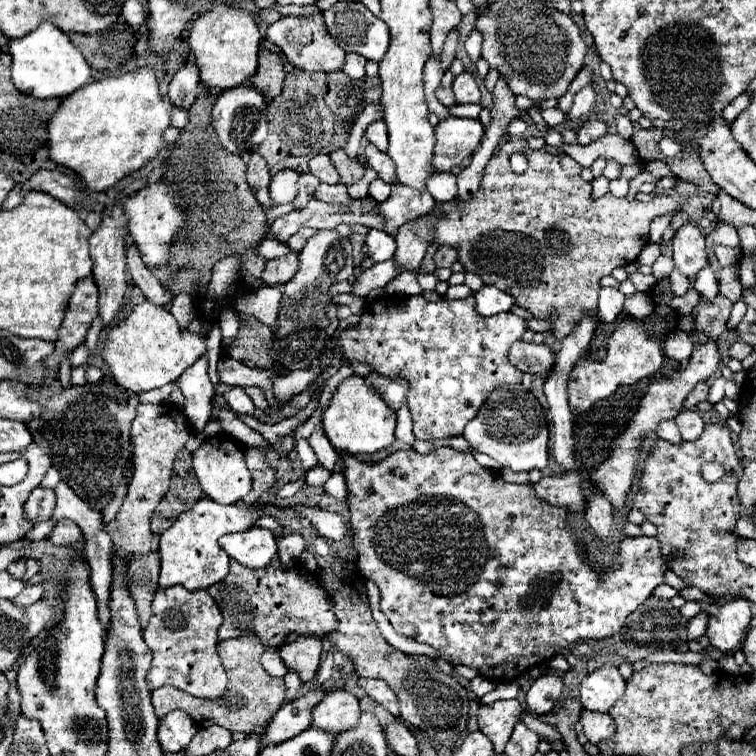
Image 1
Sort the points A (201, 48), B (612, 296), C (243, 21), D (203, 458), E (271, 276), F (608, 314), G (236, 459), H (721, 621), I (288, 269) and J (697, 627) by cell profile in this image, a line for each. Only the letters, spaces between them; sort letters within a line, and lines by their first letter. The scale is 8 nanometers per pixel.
A C
B F
D G
E I
H
J

